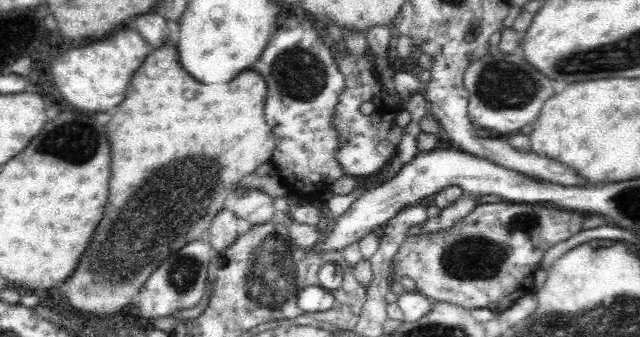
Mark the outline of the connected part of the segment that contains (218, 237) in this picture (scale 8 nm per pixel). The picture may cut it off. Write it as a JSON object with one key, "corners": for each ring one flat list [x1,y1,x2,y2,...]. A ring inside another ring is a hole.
{"corners":[[224,208,217,213,206,233,215,255,220,256,229,246,235,244,240,236,237,228,239,222,233,212]]}

